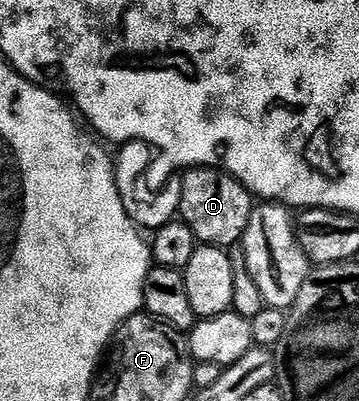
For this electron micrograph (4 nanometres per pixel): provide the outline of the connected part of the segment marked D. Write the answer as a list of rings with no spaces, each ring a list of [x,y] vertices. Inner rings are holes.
[[[203,165],[189,166],[187,171],[190,178],[200,180],[197,183],[188,183],[185,187],[181,186],[179,188],[178,215],[183,222],[187,223],[193,236],[201,244],[219,244],[224,241],[220,239],[230,238],[236,230],[239,232],[249,222],[254,210],[254,199],[236,178],[223,169],[217,170],[216,167]]]

